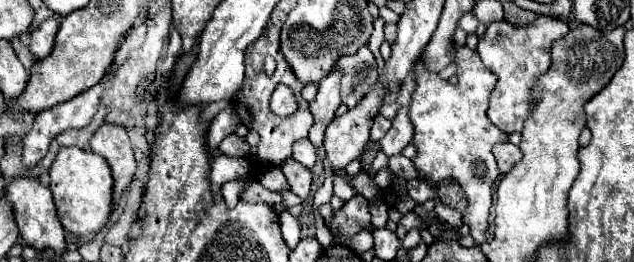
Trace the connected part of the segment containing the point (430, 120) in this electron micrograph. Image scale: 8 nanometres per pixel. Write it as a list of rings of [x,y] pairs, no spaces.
[[[466,45],[454,47],[454,63],[458,65],[456,83],[432,73],[420,59],[414,65],[416,89],[412,93],[408,117],[414,125],[412,145],[416,147],[416,157],[412,159],[420,177],[430,183],[454,181],[462,187],[466,197],[466,209],[462,211],[462,223],[470,227],[472,239],[482,245],[486,243],[488,231],[488,209],[492,205],[492,183],[498,177],[492,147],[496,143],[506,143],[508,135],[502,133],[494,123],[488,121],[488,97],[496,85],[496,77],[482,65],[476,51]]]

